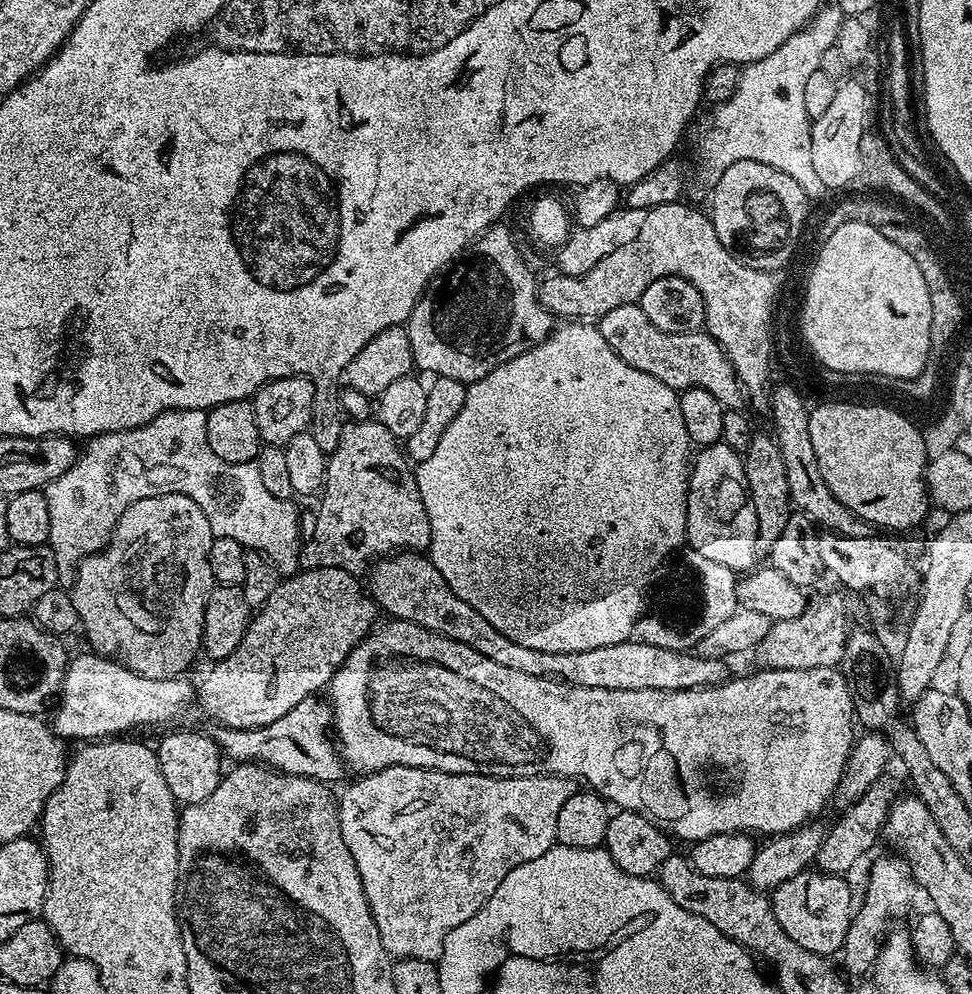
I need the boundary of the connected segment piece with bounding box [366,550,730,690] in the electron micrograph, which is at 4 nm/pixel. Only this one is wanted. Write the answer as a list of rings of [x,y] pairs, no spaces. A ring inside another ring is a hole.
[[[418,552],[391,553],[375,561],[368,574],[366,588],[377,609],[384,611],[385,608],[389,617],[414,622],[426,630],[462,642],[490,658],[490,662],[510,666],[510,670],[606,690],[692,690],[725,684],[730,678],[727,659],[706,658],[692,650],[662,650],[662,646],[650,646],[633,639],[577,652],[547,652],[522,646],[514,642],[514,638],[506,638],[502,630],[494,630],[470,602],[462,602],[462,598],[450,590],[431,558]]]

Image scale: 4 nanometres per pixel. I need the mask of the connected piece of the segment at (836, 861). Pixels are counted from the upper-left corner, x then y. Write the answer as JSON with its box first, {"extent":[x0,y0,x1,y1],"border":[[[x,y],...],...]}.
{"extent":[815,774,897,875],"border":[[[885,774],[870,784],[865,794],[852,805],[847,806],[840,814],[836,824],[827,829],[822,846],[815,858],[815,865],[819,871],[828,872],[832,875],[843,875],[852,869],[854,864],[869,850],[868,842],[882,834],[883,824],[888,817],[889,806],[897,799],[896,782]]]}

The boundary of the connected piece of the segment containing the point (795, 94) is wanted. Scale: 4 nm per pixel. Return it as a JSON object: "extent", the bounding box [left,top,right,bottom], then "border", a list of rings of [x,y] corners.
{"extent":[696,2,845,202],"border":[[[834,2],[825,3],[816,17],[802,30],[798,30],[774,54],[766,54],[753,64],[743,65],[738,90],[725,104],[715,105],[712,116],[696,132],[696,160],[700,163],[700,176],[707,182],[716,181],[734,162],[749,160],[774,166],[782,174],[790,174],[798,186],[816,202],[829,195],[829,188],[814,171],[814,158],[810,155],[813,120],[806,114],[806,82],[810,74],[820,70],[822,54],[836,47],[845,15]]]}

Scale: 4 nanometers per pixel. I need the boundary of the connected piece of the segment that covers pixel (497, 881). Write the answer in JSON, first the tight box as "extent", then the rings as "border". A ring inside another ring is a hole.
{"extent":[338,765,577,961],"border":[[[391,765],[356,778],[338,796],[342,838],[354,854],[386,951],[405,960],[439,961],[450,930],[474,918],[514,866],[554,847],[558,810],[577,791],[577,781],[567,776],[483,776],[408,765]]]}

